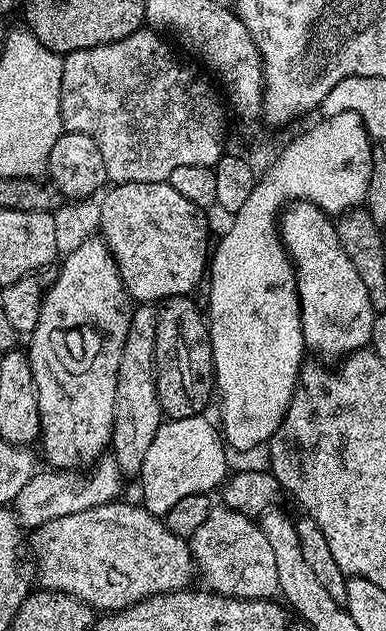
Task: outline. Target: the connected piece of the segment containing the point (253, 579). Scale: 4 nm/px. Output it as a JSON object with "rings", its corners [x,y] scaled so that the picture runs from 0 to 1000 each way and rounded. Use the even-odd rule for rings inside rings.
{"rings":[[[557,802],[536,815],[536,827],[505,840],[487,857],[500,875],[505,900],[531,911],[549,937],[570,945],[606,945],[622,951],[694,951],[718,938],[712,872],[702,872],[674,829],[653,818],[632,818],[580,802]]]}

